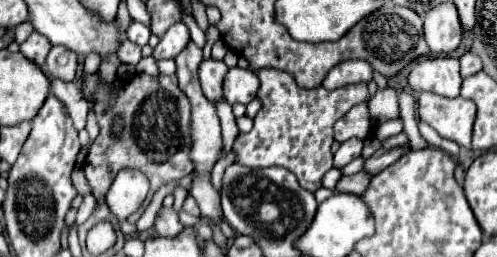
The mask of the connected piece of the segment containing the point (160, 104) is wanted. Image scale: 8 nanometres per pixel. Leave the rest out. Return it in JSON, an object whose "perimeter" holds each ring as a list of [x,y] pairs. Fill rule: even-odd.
{"perimeter":[[[136,74],[136,76],[130,80],[130,84],[126,86],[126,90],[124,90],[118,98],[114,98],[114,100],[102,100],[102,86],[100,86],[100,84],[98,84],[98,88],[96,88],[96,96],[98,96],[98,100],[96,100],[94,112],[96,112],[96,120],[98,120],[98,124],[100,124],[100,134],[98,134],[98,138],[96,138],[94,144],[92,144],[92,148],[90,148],[88,156],[86,156],[86,164],[84,164],[84,166],[86,166],[86,178],[88,178],[90,186],[92,186],[94,198],[100,202],[100,208],[102,208],[102,210],[96,210],[96,214],[93,214],[90,219],[88,219],[88,222],[90,222],[93,227],[100,221],[110,220],[110,210],[104,210],[104,208],[106,208],[104,196],[106,196],[106,192],[108,192],[112,180],[116,178],[116,174],[118,174],[120,170],[124,170],[124,168],[140,170],[140,172],[144,172],[146,178],[150,180],[150,192],[148,192],[146,200],[144,200],[144,204],[142,204],[134,214],[128,216],[128,222],[136,222],[136,220],[142,216],[144,208],[150,204],[154,192],[156,192],[162,184],[166,184],[166,182],[170,182],[170,180],[178,180],[178,178],[182,178],[182,176],[186,176],[186,174],[190,174],[190,172],[194,170],[194,162],[190,160],[190,148],[192,148],[192,136],[190,136],[190,130],[192,130],[192,128],[190,128],[190,100],[188,100],[188,96],[180,90],[176,76],[160,76],[160,78],[156,80],[156,78],[150,78],[150,76],[146,76],[146,74]],[[116,114],[124,116],[124,134],[122,134],[120,140],[112,140],[112,136],[110,136],[110,116],[116,116]]]}

